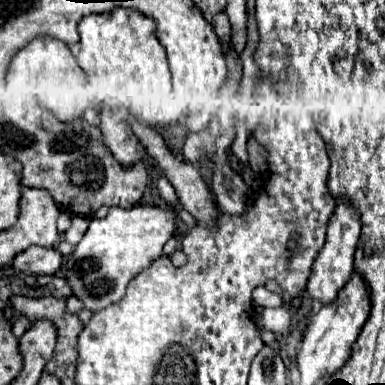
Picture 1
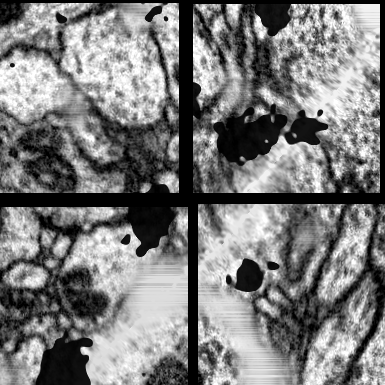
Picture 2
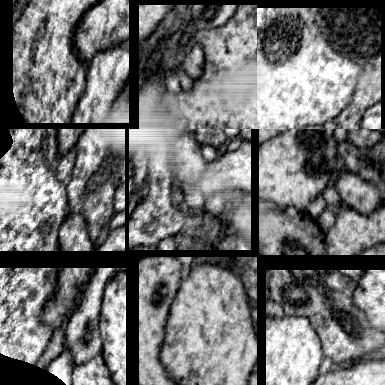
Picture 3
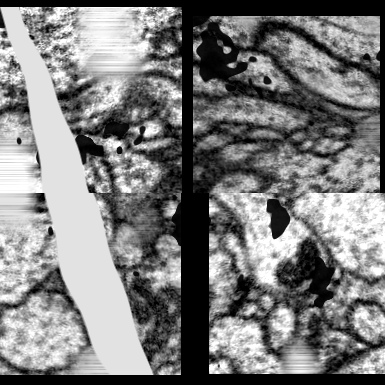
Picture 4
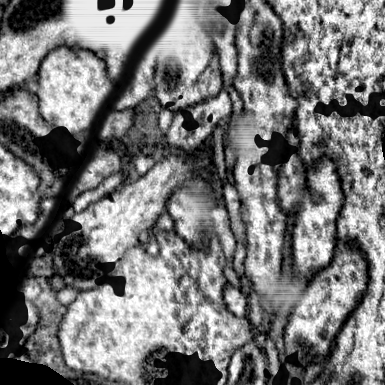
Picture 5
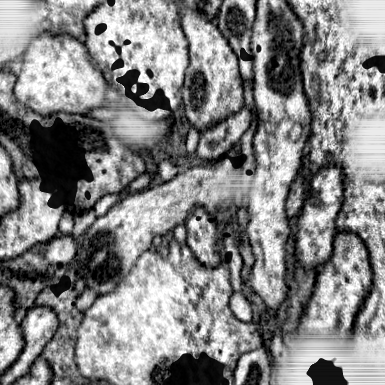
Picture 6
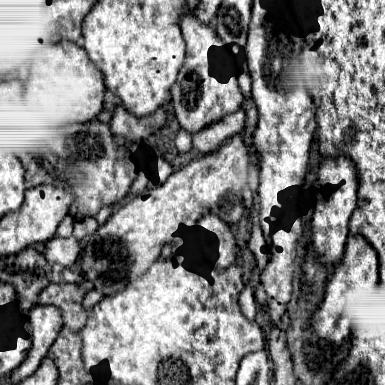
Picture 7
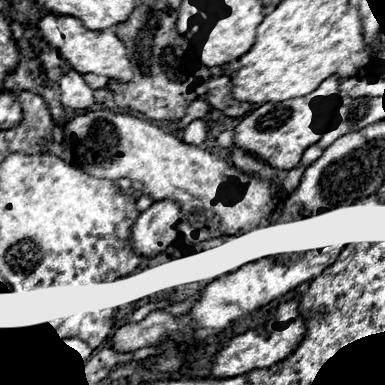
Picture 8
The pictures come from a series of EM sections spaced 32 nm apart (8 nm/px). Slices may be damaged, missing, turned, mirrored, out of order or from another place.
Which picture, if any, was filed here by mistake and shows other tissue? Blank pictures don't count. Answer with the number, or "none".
none

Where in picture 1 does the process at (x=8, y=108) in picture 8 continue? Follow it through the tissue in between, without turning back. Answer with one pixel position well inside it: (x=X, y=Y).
(x=37, y=347)

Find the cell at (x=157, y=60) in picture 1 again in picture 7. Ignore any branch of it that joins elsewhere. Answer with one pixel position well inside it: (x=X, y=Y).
(x=133, y=36)

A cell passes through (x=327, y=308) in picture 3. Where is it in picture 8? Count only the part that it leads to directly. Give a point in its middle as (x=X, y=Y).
(x=167, y=65)

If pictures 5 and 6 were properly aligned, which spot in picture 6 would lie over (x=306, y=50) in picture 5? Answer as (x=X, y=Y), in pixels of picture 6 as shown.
(x=322, y=52)

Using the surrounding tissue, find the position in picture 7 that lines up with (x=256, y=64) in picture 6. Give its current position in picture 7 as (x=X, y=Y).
(x=254, y=65)

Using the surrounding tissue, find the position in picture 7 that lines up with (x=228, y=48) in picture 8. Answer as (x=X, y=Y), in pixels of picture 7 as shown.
(x=91, y=91)

